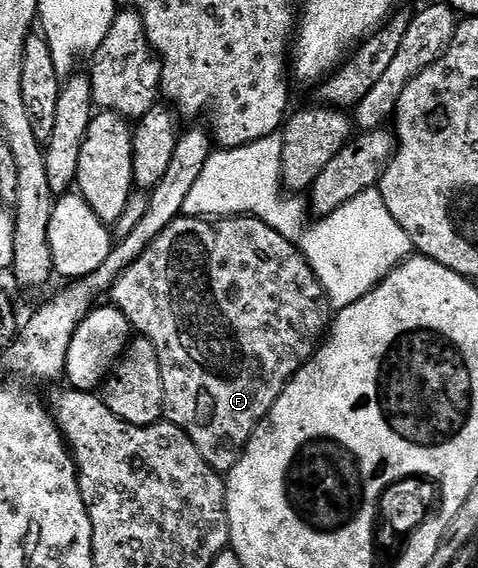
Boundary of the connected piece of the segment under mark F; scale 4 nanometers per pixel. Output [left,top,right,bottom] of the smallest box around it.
[111,214,334,474]

